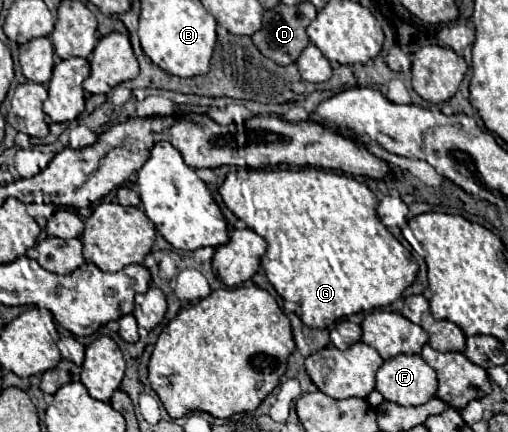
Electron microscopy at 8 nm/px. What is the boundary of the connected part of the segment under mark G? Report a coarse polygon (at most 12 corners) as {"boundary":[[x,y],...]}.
{"boundary":[[239,167],[218,193],[312,329],[418,263],[354,177]]}

